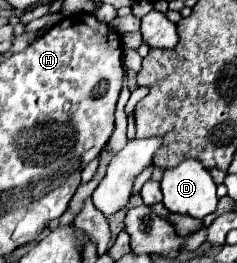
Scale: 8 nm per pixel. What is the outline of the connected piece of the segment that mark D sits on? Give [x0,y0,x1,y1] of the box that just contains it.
[163,160,217,220]

